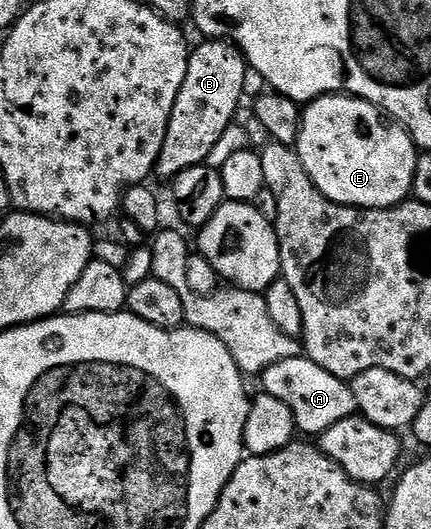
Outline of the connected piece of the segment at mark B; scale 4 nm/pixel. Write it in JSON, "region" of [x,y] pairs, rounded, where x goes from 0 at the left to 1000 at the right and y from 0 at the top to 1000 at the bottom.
{"region":[[[476,74],[464,81],[459,93],[455,87],[441,98],[434,149],[425,149],[425,164],[415,164],[397,233],[387,233],[387,263],[378,263],[378,285],[369,285],[360,321],[367,336],[399,338],[434,323],[434,316],[478,310],[490,285],[499,285],[499,270],[517,263],[517,248],[543,234],[564,198],[568,108],[531,78]]]}

